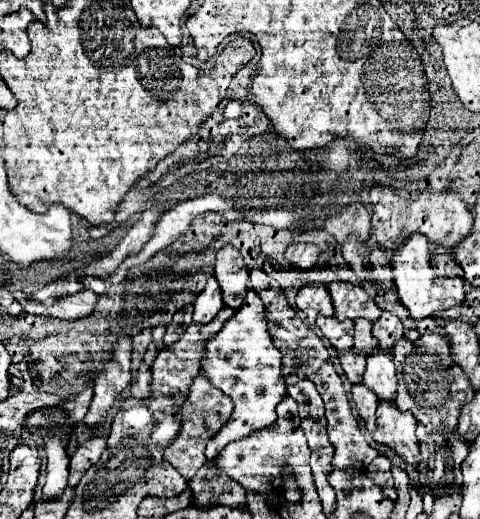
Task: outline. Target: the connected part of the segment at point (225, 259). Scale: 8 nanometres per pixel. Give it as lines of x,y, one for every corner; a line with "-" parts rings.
225,246
217,250
217,262
215,262
215,280
219,282
223,304
239,310
245,294
247,294
247,266
233,246

